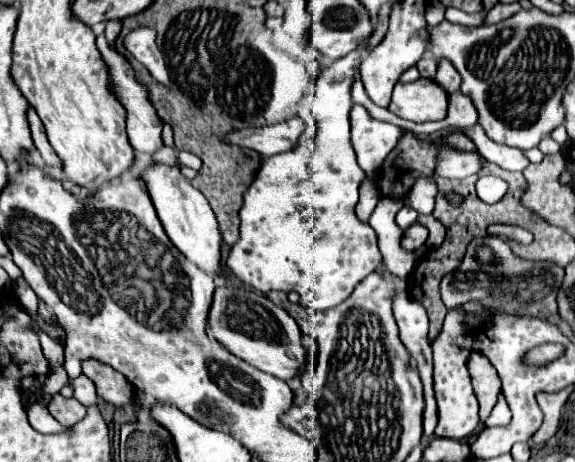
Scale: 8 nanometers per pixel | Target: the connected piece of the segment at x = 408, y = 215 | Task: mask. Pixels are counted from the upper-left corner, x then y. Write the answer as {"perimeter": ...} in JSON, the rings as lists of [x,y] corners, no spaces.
{"perimeter":[[[403,207],[399,213],[397,213],[397,225],[405,231],[405,229],[409,229],[413,223],[415,223],[415,219],[417,219],[417,211],[413,211],[413,209],[407,209],[407,207]]]}

